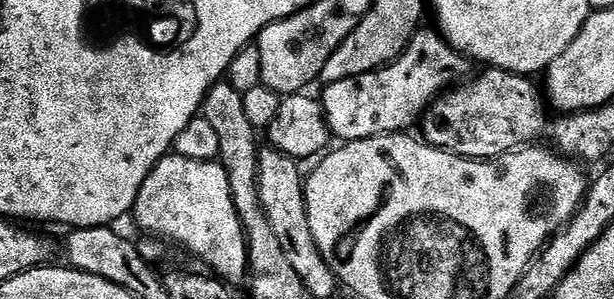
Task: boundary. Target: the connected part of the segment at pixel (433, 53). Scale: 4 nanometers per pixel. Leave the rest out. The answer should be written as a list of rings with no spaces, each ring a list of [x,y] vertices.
[[[431,29],[417,30],[408,47],[389,66],[329,82],[323,87],[324,115],[333,139],[341,143],[357,142],[377,138],[379,134],[411,131],[411,126],[423,119],[428,107],[444,91],[463,83],[473,73],[473,63],[458,53],[439,29]]]

